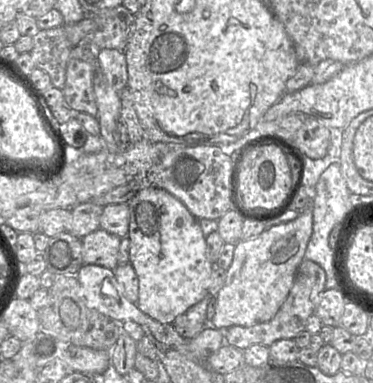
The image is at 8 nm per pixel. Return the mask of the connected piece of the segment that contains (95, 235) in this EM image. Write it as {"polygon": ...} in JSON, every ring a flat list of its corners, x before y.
{"polygon":[[99,228,82,238,82,262,114,270,118,266,118,236]]}

